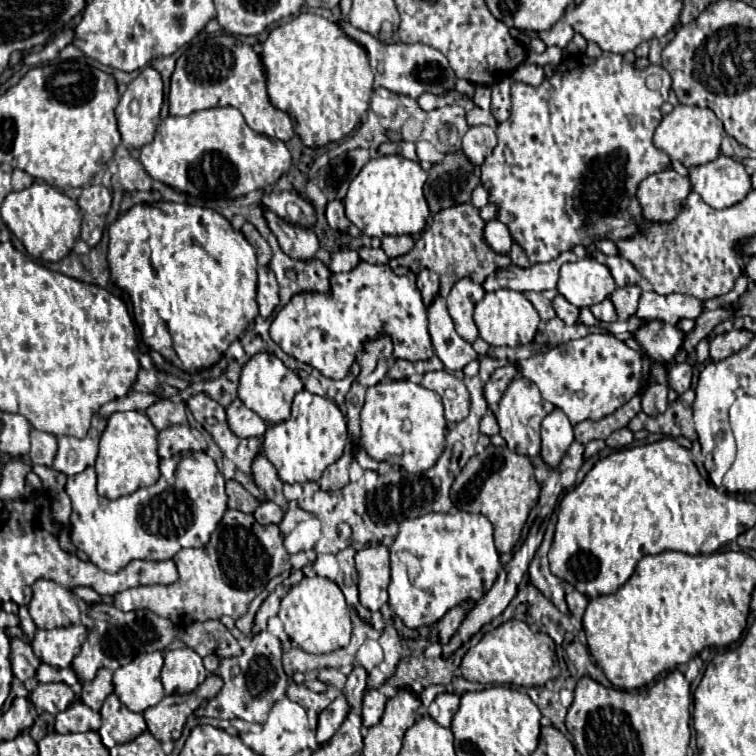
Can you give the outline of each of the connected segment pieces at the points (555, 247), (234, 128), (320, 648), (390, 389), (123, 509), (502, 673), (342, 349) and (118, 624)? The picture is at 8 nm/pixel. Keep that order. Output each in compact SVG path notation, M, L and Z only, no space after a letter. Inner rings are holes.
M603 52L599 58L567 56L541 86L521 82L511 86L511 116L497 126L499 144L481 166L481 184L489 190L489 202L499 206L497 220L509 226L511 236L525 248L531 264L551 262L575 244L589 246L601 238L617 242L637 232L637 224L643 222L635 198L639 182L671 168L669 156L653 144L655 128L663 118L661 104L667 102L669 90L671 76L663 66L651 64L639 70L625 62L621 54L611 52ZM649 74L663 76L659 90L645 86Z
M225 106L225 108L199 110L189 116L167 116L157 126L155 140L141 148L139 160L153 180L163 182L177 192L189 194L197 200L211 200L211 198L227 200L227 198L239 198L249 192L263 190L265 186L275 184L281 178L281 174L289 170L291 152L281 140L273 140L253 132L237 108Z
M305 576L297 586L293 586L281 600L279 620L285 626L291 642L311 654L325 654L349 644L351 638L351 618L349 606L341 588L329 578Z
M409 380L379 382L367 390L361 410L361 446L373 460L389 460L407 472L425 472L445 448L445 416L437 392Z
M205 452L161 460L161 478L153 486L139 488L117 500L107 500L97 494L93 468L71 476L65 490L73 502L73 544L83 550L97 568L109 574L119 572L131 560L171 560L181 548L201 548L227 510L225 478L215 460Z
M507 620L499 628L487 632L481 642L465 654L461 662L461 676L481 684L515 684L515 686L545 686L559 676L555 662L555 642L543 634L533 632L521 620Z
M359 262L351 272L345 272L345 274L333 274L331 276L331 290L321 294L321 292L299 292L295 294L289 304L275 316L273 324L271 324L271 338L273 342L277 342L281 346L281 350L293 358L297 358L299 362L305 362L313 368L317 368L323 376L327 378L333 378L333 380L341 380L343 376L347 376L347 372L351 370L351 364L357 360L357 354L363 350L363 340L371 340L371 336L379 336L379 332L383 332L383 336L389 336L395 344L395 360L407 360L407 362L417 362L417 360L429 360L433 356L433 344L431 344L431 338L429 338L429 332L427 332L427 308L423 304L423 298L419 296L419 288L417 288L417 282L415 282L415 274L413 272L407 272L405 276L395 276L393 270L387 266L387 264L367 264L367 262Z
M105 602L91 604L89 610L81 614L81 624L87 628L87 640L71 664L81 680L93 680L99 668L117 670L129 664L139 652L165 650L177 638L177 626L171 624L171 620L155 616L155 612L145 612L145 616L139 612L123 612Z

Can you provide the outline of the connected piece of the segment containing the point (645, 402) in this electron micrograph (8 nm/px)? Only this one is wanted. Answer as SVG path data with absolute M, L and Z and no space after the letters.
M651 384L651 386L645 390L643 400L641 400L643 412L645 412L647 416L657 416L657 414L665 412L665 410L667 410L667 404L669 404L667 392L669 392L667 384Z

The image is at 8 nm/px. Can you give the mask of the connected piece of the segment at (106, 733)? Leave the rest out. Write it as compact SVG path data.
M117 694L107 696L107 700L101 708L101 718L103 718L103 726L101 726L99 734L107 748L113 748L115 744L131 742L135 736L139 736L147 730L145 718L141 714L131 712L117 698Z

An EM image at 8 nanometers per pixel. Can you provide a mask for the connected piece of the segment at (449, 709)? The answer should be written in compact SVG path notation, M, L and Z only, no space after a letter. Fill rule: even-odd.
M443 692L443 694L439 694L439 696L431 702L431 706L427 708L427 712L429 712L429 716L433 716L435 722L439 722L441 726L449 728L455 712L459 710L459 702L461 702L461 698L459 698L457 694Z

